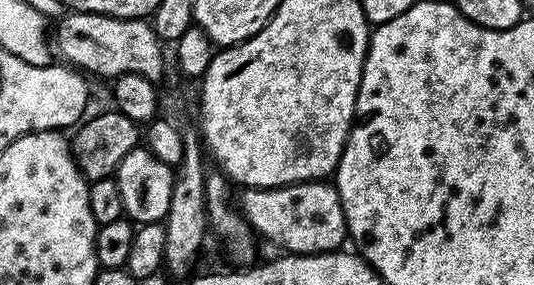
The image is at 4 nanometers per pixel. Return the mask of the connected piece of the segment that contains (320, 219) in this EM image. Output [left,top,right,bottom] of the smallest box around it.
[240,180,348,254]

